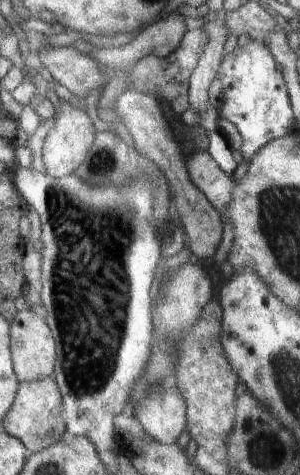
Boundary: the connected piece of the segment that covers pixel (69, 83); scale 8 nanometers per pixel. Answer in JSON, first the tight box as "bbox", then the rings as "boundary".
{"bbox":[39,44,107,96],"boundary":[[[41,44],[39,61],[63,87],[77,96],[85,96],[93,87],[107,84],[99,63],[78,52],[74,47]]]}

